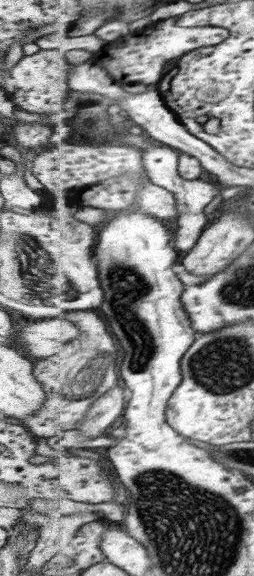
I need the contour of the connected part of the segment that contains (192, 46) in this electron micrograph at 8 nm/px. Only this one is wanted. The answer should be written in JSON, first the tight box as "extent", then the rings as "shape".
{"extent":[95,16,230,86],"shape":[[[174,16],[151,25],[151,27],[159,27],[159,29],[151,29],[151,35],[131,37],[131,33],[128,33],[119,38],[119,41],[115,40],[115,43],[101,49],[95,57],[109,71],[109,75],[117,84],[123,86],[143,83],[144,86],[151,86],[151,83],[157,85],[161,81],[163,73],[165,73],[164,67],[169,61],[181,58],[200,47],[219,45],[230,36],[230,31],[226,27],[181,27],[177,20],[178,17]]]}

